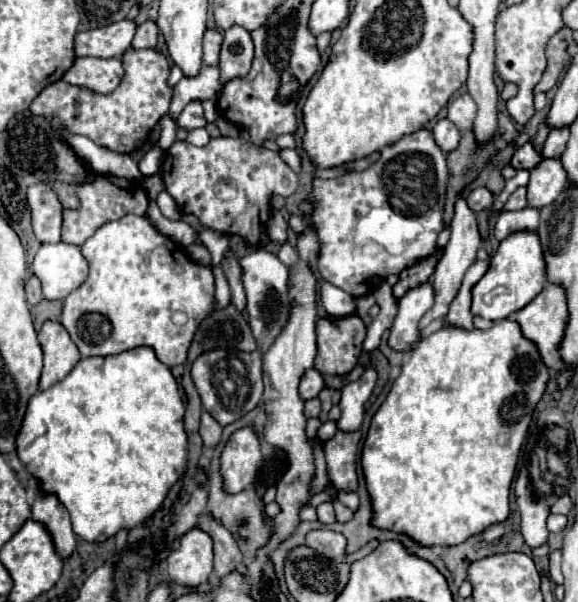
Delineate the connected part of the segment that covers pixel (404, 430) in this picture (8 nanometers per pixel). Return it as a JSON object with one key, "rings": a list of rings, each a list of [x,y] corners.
{"rings":[[[502,319],[484,331],[482,329],[468,331],[468,329],[452,327],[452,325],[444,323],[436,333],[422,337],[418,341],[418,345],[414,347],[410,361],[402,367],[400,377],[392,383],[392,389],[390,389],[388,397],[384,399],[382,407],[372,417],[372,423],[370,423],[370,429],[368,429],[364,447],[362,447],[360,461],[362,461],[362,469],[364,469],[364,477],[366,477],[366,487],[370,491],[370,499],[374,499],[374,523],[378,523],[378,527],[382,527],[382,529],[406,533],[420,545],[434,547],[434,545],[458,545],[458,543],[466,541],[468,537],[482,533],[490,525],[504,521],[510,513],[508,495],[510,495],[510,483],[512,483],[516,463],[518,463],[518,453],[520,453],[524,437],[528,433],[534,409],[536,409],[538,401],[542,399],[548,381],[550,381],[548,367],[544,365],[544,361],[538,353],[538,347],[522,335],[522,329],[516,321]]]}

